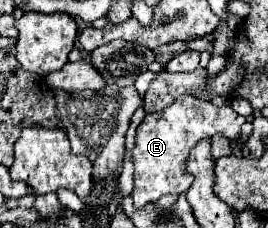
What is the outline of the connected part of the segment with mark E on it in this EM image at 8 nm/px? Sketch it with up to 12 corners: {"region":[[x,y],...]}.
{"region":[[181,97],[137,125],[135,207],[185,193],[199,139],[239,137],[231,107]]}

